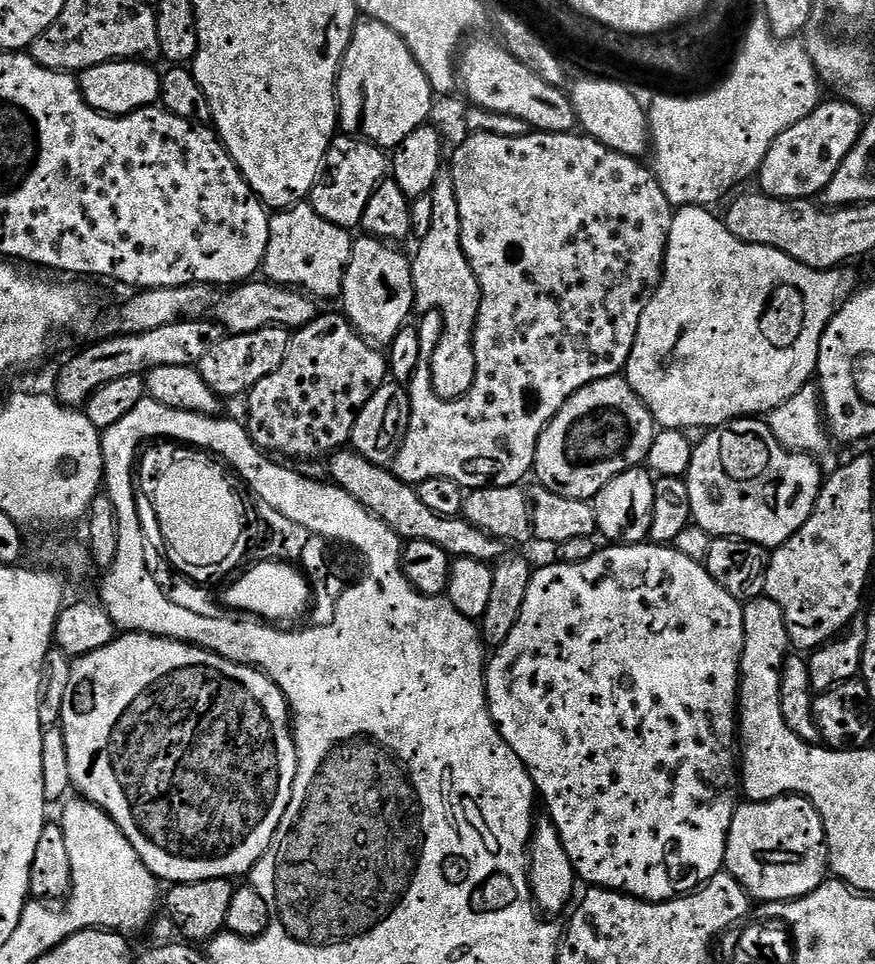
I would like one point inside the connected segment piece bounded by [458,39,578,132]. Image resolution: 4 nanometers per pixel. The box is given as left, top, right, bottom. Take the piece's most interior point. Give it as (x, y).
(495, 80)

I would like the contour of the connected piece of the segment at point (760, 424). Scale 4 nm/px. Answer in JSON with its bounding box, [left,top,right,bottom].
[686,418,822,550]

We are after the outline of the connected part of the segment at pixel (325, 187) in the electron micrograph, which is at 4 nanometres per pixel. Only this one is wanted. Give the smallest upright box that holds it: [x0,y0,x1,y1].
[312,134,390,230]

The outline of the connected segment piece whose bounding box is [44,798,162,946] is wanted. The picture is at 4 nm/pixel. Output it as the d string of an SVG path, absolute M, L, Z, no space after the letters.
M83 798L75 799L69 799L63 805L64 813L58 817L65 834L72 885L66 896L68 905L61 912L56 908L44 912L48 919L47 943L52 946L87 928L102 928L121 934L140 932L151 922L156 903L162 900L162 888L156 875L145 866L142 858L138 858L138 850L130 846L126 834L122 834L118 825L97 804Z

